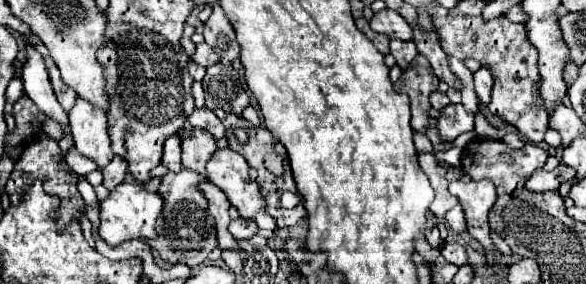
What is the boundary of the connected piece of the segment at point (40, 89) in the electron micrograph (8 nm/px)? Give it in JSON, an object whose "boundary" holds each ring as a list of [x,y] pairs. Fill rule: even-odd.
{"boundary":[[[26,44],[26,62],[20,74],[24,82],[24,92],[32,98],[32,102],[42,110],[48,118],[58,120],[62,126],[68,124],[68,114],[62,110],[62,106],[56,100],[56,94],[48,80],[48,70],[44,66],[44,58],[40,52],[34,50],[34,46]]]}

